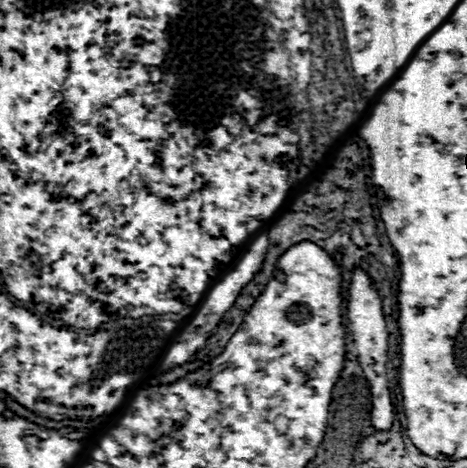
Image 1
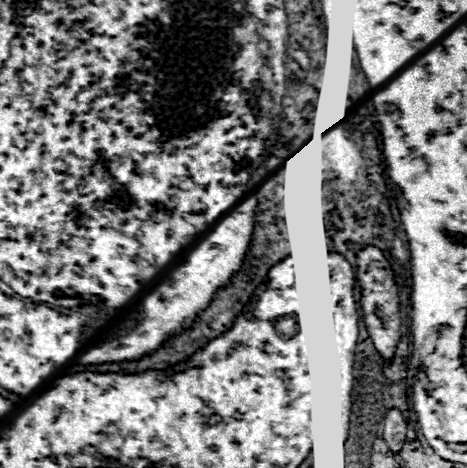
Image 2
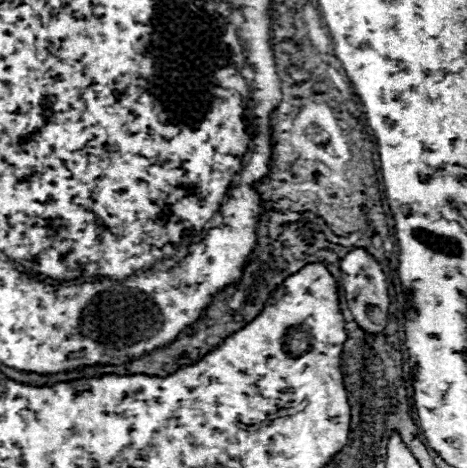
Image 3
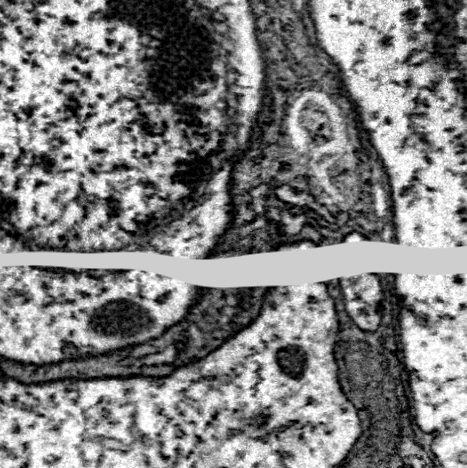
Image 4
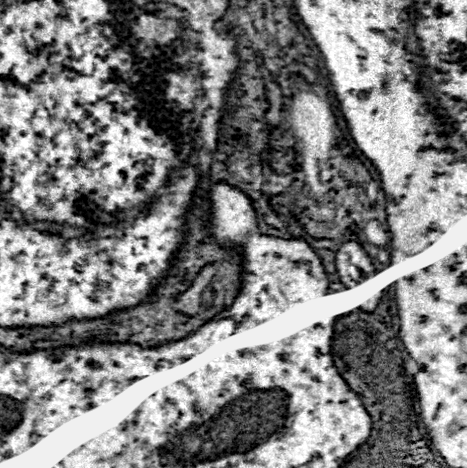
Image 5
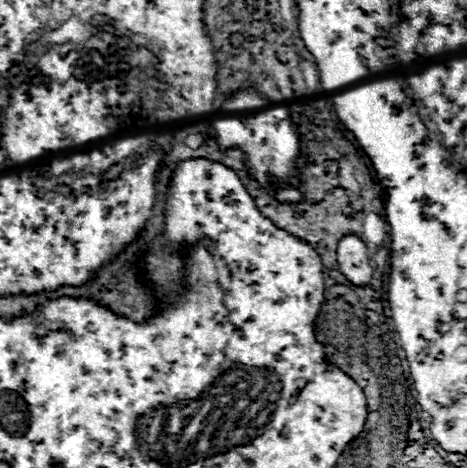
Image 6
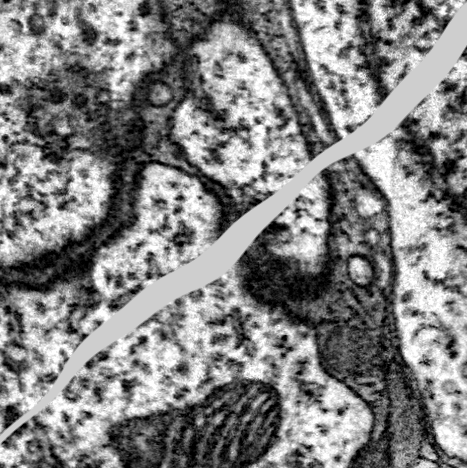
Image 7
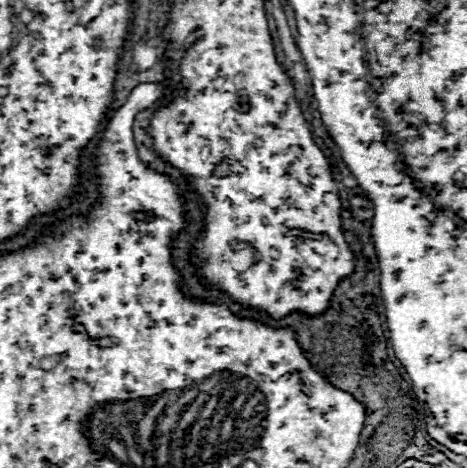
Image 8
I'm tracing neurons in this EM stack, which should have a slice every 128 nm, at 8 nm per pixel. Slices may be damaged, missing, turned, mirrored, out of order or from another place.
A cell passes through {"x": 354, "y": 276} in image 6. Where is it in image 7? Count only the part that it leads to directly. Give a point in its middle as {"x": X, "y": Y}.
{"x": 360, "y": 271}

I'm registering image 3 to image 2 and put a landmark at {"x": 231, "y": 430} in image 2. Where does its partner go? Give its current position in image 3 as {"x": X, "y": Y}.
{"x": 251, "y": 437}

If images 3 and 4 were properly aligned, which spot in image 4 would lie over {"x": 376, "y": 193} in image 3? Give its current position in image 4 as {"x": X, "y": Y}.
{"x": 376, "y": 178}

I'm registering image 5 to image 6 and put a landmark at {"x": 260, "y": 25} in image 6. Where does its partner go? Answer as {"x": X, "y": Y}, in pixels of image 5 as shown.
{"x": 252, "y": 3}

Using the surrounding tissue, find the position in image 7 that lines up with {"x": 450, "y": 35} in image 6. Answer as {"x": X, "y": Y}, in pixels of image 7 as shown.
{"x": 437, "y": 1}

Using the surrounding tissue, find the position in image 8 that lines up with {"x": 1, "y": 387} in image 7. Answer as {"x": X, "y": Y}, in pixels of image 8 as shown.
{"x": 3, "y": 389}

